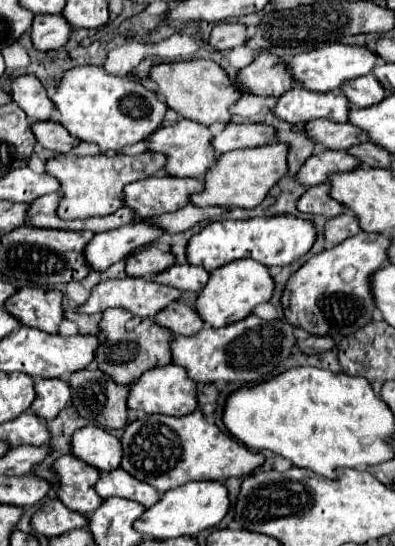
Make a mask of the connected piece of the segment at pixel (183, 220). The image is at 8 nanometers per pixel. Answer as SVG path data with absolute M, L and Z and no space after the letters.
M189 203L187 207L181 207L179 211L153 217L151 221L157 223L159 227L163 227L167 233L181 233L181 231L187 231L187 229L195 227L201 221L219 217L227 211L229 209L223 209L223 207L195 207L195 205Z

